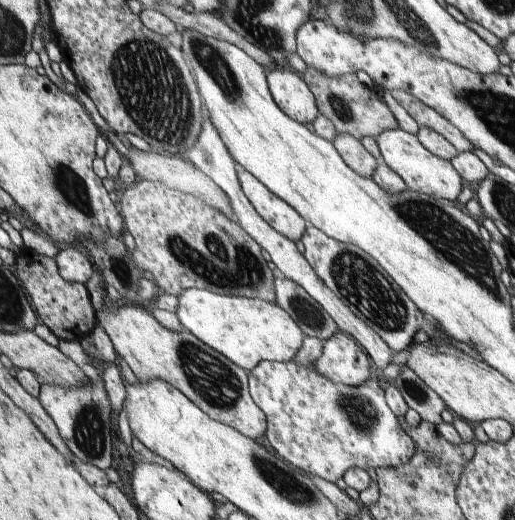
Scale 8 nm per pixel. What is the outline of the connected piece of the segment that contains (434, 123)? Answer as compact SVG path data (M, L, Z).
M404 90L389 91L391 95L406 109L406 111L416 120L419 127L427 127L436 131L445 137L459 152L470 152L473 145L450 123L446 118L443 118L437 111L428 107L425 103L419 101L411 93Z

